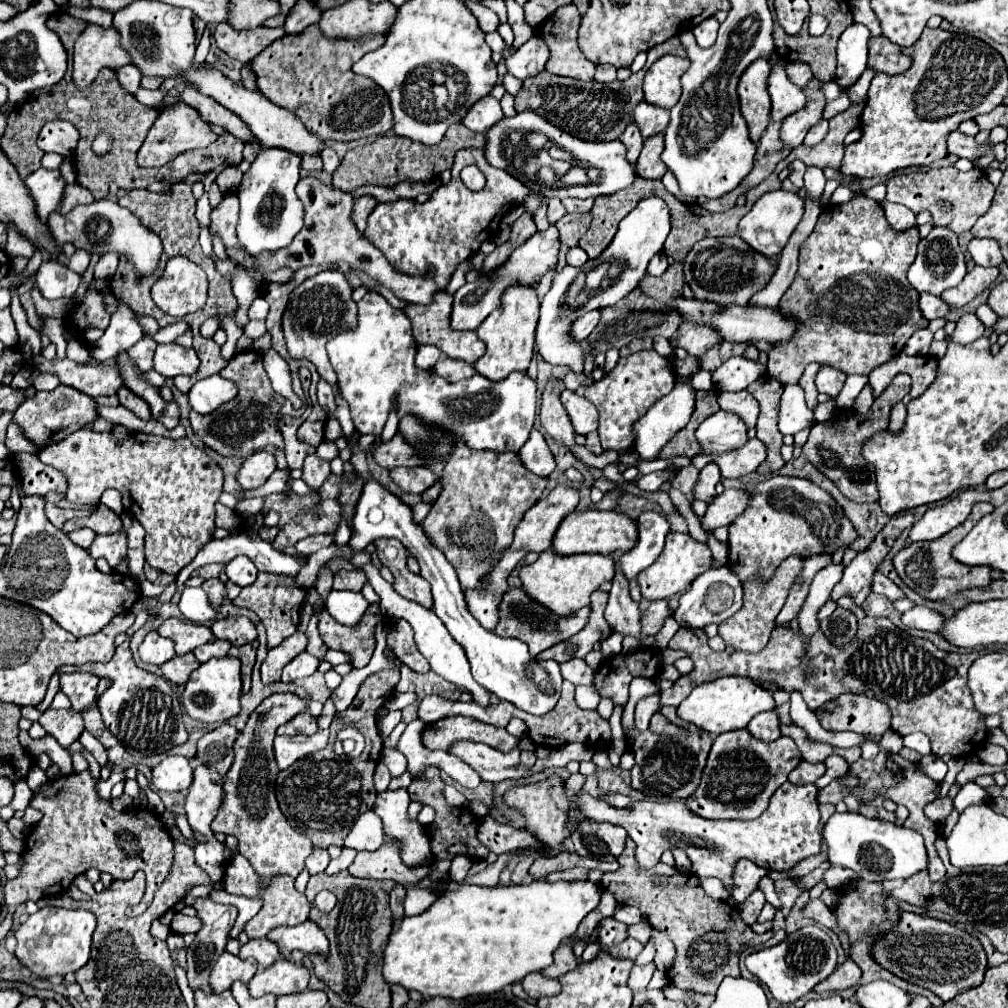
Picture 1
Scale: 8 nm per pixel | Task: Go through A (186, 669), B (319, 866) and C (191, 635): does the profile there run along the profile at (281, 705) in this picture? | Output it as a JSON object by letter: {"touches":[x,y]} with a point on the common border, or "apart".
{"A":"apart","B":{"touches":[307,856]},"C":"apart"}

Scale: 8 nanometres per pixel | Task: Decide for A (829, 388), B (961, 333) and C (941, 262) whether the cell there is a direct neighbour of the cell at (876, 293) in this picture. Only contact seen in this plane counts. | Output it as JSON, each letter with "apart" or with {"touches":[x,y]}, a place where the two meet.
{"A":{"touches":[834,367]},"B":"apart","C":{"touches":[909,268]}}

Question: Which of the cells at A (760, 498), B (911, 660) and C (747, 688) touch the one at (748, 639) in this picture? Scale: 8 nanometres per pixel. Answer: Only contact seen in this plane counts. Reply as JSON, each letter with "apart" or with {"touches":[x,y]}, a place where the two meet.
{"A":{"touches":[774,569]},"B":{"touches":[762,649]},"C":"apart"}

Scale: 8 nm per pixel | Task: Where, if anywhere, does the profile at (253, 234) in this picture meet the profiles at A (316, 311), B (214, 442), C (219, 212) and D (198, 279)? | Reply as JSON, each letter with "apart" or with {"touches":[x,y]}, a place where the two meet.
{"A":"apart","B":"apart","C":{"touches":[238,221]},"D":"apart"}

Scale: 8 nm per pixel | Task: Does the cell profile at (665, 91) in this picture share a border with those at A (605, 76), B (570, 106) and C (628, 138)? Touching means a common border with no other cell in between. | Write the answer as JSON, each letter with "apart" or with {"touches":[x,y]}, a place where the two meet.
{"A":"apart","B":{"touches":[652,63]},"C":"apart"}

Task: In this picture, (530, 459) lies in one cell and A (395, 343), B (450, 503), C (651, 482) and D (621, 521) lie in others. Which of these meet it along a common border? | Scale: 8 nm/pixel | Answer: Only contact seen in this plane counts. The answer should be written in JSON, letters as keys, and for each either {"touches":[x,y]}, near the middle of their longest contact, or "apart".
{"A":{"touches":[525,440]},"B":{"touches":[530,469]},"C":"apart","D":"apart"}

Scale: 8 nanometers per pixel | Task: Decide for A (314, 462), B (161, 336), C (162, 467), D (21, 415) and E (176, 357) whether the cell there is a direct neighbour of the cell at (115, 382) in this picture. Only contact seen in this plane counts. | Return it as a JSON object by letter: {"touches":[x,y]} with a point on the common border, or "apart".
{"A":"apart","B":"apart","C":"apart","D":{"touches":[77,389]},"E":"apart"}

